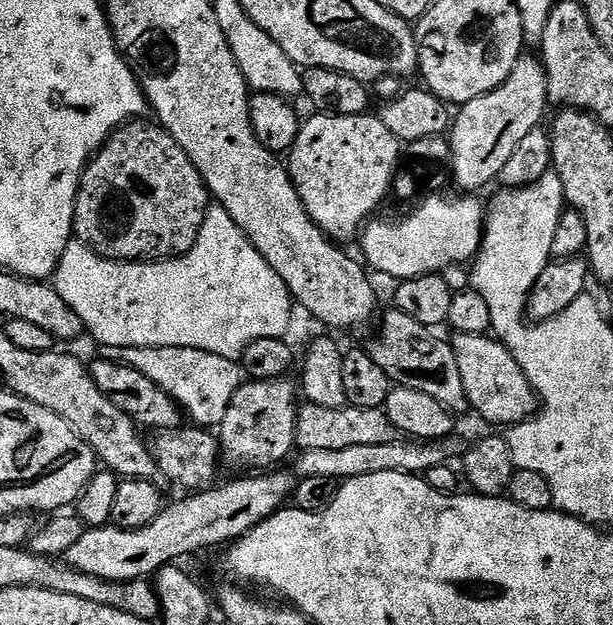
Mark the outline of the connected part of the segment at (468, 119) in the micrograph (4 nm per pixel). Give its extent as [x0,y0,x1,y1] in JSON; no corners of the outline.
[449,55,549,191]

